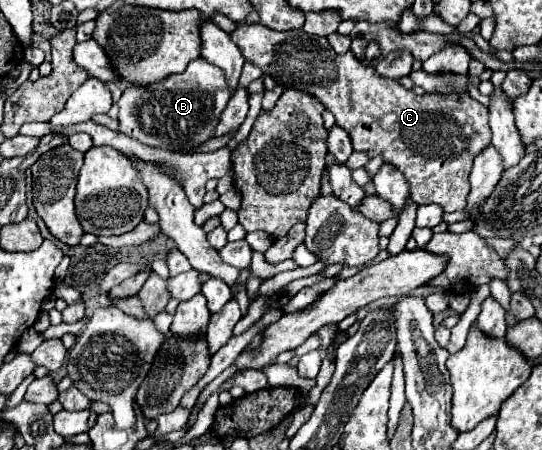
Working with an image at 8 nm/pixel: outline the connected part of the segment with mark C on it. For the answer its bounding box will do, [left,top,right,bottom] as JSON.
[231,23,491,211]

